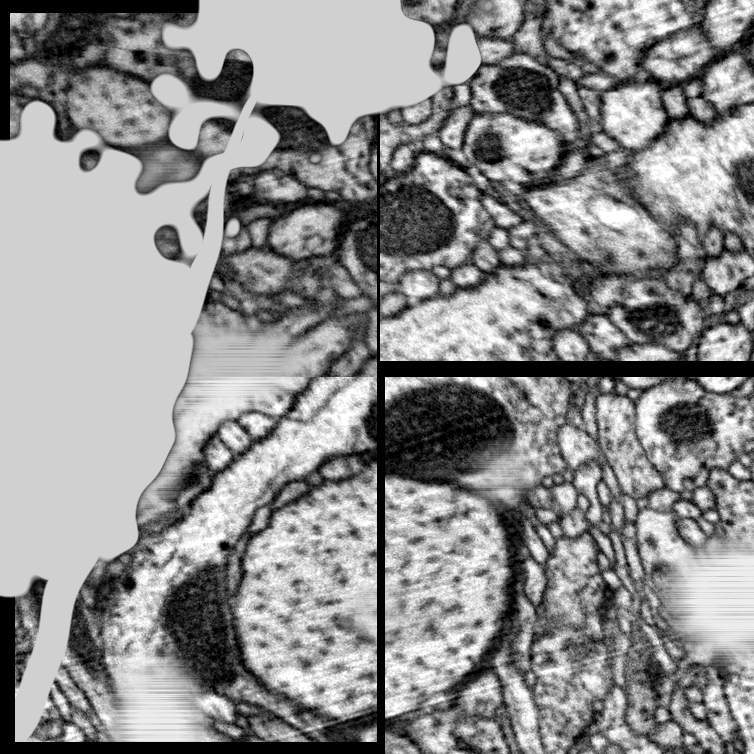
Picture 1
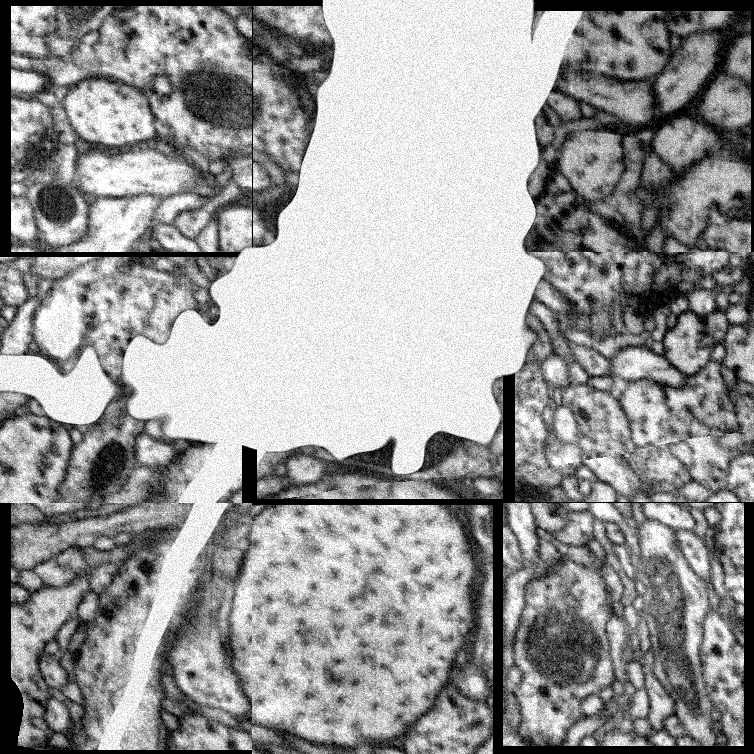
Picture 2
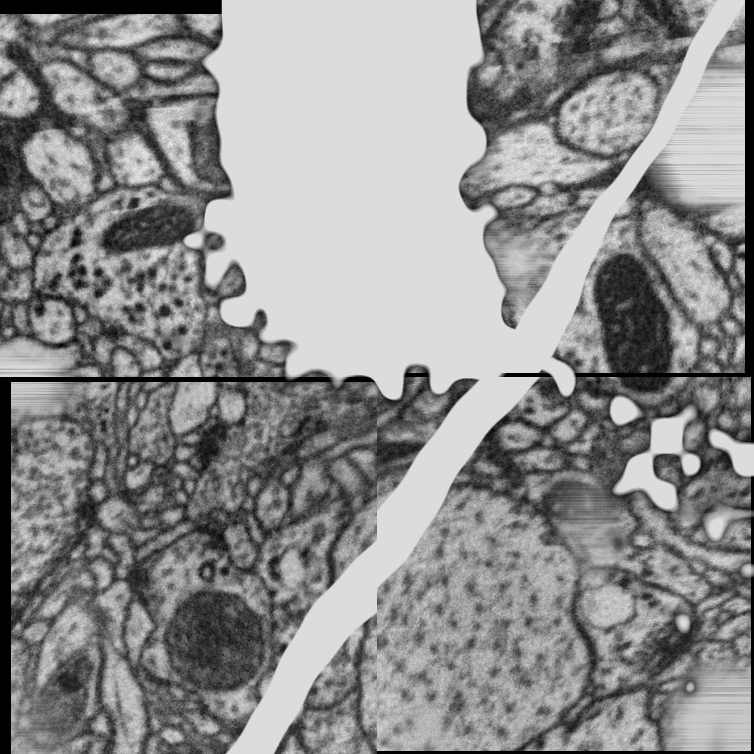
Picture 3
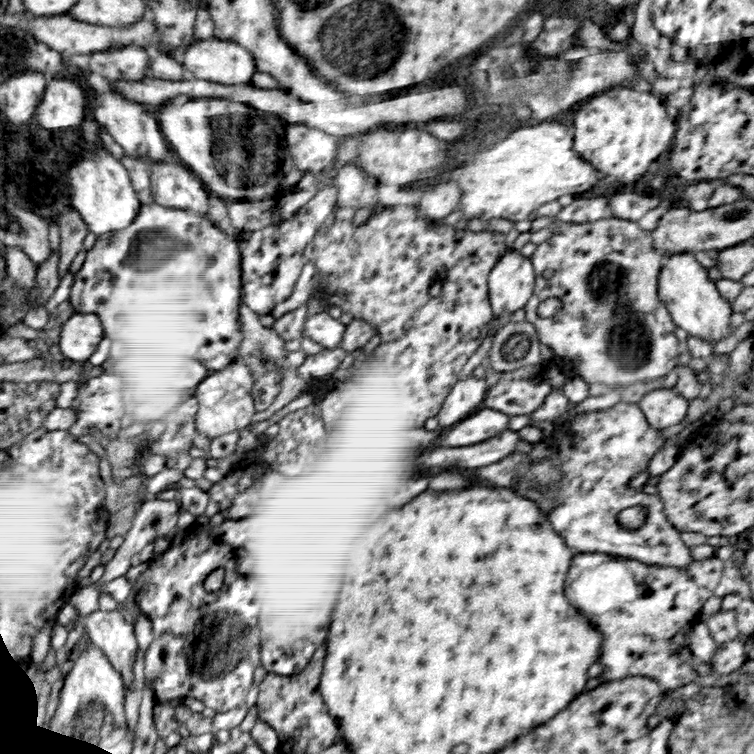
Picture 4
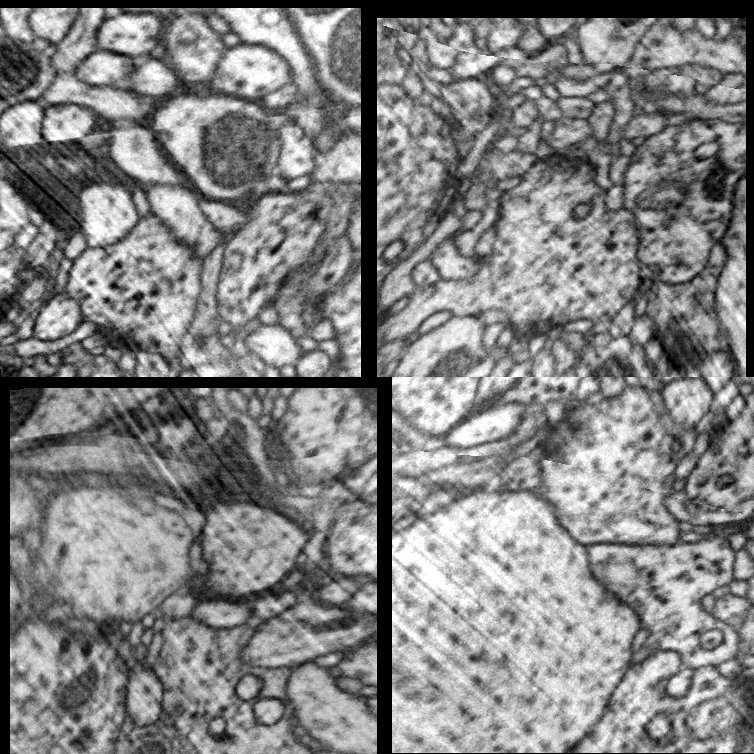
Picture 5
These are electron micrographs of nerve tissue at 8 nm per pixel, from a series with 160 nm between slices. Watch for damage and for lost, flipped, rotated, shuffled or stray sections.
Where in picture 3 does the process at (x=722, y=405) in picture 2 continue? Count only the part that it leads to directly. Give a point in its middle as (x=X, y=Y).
(x=90, y=392)

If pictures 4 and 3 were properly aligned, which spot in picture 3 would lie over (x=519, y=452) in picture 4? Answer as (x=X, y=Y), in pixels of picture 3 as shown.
(x=542, y=463)

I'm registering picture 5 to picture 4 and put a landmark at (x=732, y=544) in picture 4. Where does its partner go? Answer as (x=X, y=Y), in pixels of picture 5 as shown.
(x=736, y=534)

